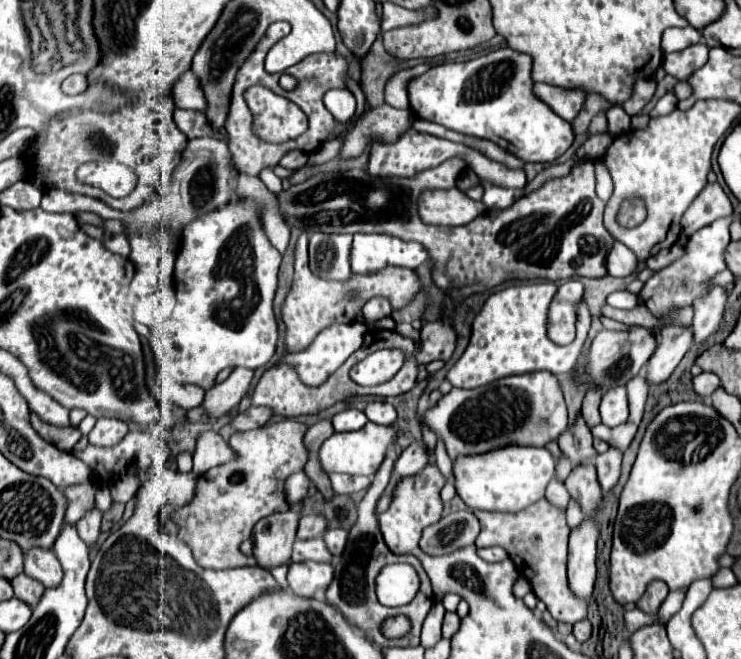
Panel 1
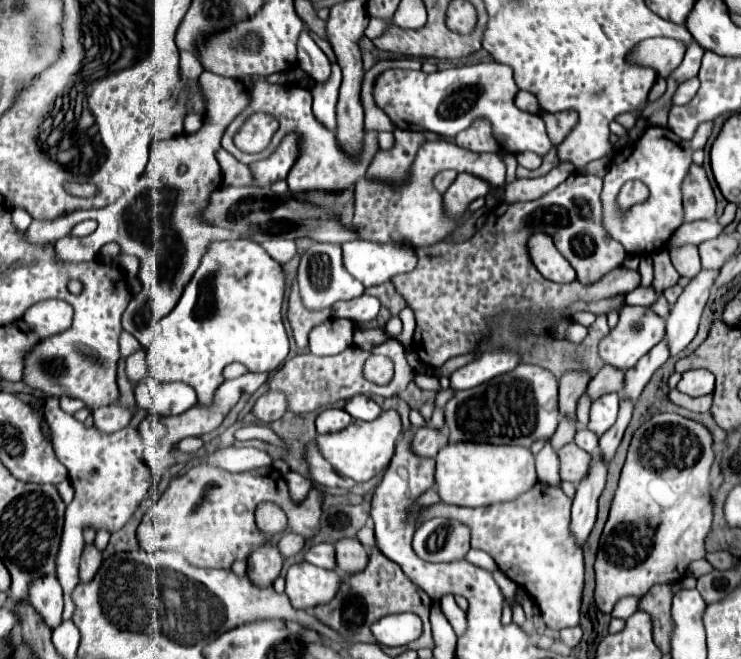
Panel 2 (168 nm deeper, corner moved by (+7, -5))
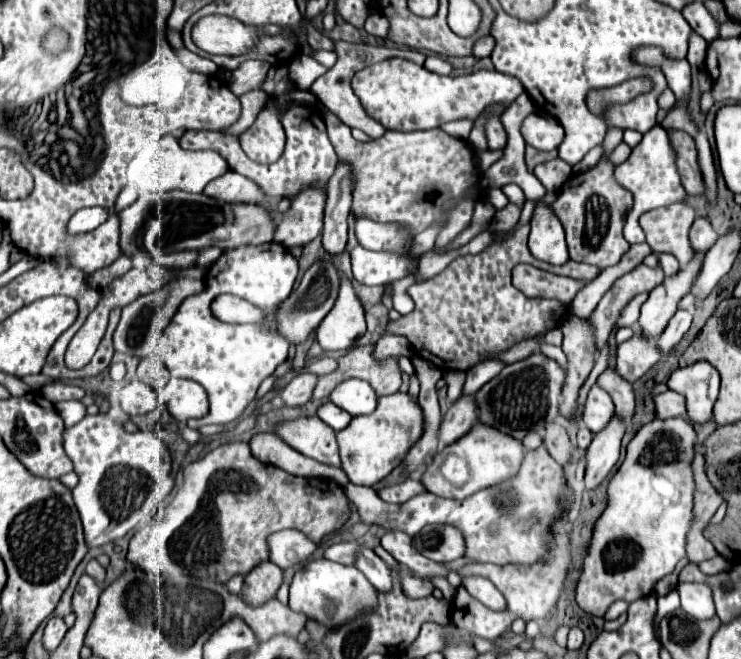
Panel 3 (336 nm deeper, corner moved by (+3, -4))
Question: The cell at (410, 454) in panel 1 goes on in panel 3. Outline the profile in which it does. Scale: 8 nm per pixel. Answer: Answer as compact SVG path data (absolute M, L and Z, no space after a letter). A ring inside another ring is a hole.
M472 396L458 398L448 412L442 416L442 424L438 430L440 446L454 444L476 424L476 406L472 406Z

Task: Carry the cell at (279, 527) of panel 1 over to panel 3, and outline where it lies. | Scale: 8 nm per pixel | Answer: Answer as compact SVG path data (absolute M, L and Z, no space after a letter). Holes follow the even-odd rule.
M266 560L266 562L258 564L252 572L246 574L240 594L244 594L244 598L248 598L248 602L258 606L260 602L264 602L268 598L274 598L280 584L282 584L282 568L276 566L274 562Z

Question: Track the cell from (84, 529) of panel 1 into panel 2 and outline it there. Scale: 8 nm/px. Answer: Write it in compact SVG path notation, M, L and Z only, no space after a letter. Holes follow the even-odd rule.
M88 545L80 561L80 581L82 583L92 581L92 575L96 575L96 571L100 569L100 563L102 563L102 553L94 545Z

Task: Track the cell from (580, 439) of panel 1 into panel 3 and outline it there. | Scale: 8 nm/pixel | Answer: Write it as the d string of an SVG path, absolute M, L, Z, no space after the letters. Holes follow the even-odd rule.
M644 264L636 266L636 270L624 274L622 278L618 278L612 288L604 294L604 298L598 302L596 310L592 312L592 316L588 318L592 334L594 334L594 346L596 352L600 352L606 342L608 342L608 334L620 314L620 310L628 304L628 300L640 292L650 292L656 286L660 286L664 280L664 272L656 266L656 268L648 268Z

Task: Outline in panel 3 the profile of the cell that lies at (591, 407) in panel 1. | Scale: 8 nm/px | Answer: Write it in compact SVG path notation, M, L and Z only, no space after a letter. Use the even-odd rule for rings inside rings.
M636 330L636 334L628 342L618 344L616 372L628 382L636 382L658 360L660 360L660 354L656 354L654 342L644 342L644 338L640 338L640 332Z

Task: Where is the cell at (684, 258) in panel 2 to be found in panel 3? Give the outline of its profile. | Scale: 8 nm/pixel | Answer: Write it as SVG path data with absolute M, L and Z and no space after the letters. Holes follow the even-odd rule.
M676 204L650 210L640 218L640 226L656 254L668 252L678 258L680 266L686 266L694 258L694 248L688 238L694 218L696 214L688 204Z

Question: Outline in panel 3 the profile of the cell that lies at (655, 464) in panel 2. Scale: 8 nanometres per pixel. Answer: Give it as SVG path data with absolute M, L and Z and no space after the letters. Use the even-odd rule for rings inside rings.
M668 418L668 420L652 420L646 426L642 426L638 430L638 434L630 440L628 444L628 454L626 460L622 462L622 466L618 468L618 472L612 476L610 484L608 484L608 508L604 510L604 514L600 516L600 520L594 526L594 534L592 534L592 542L588 548L588 554L584 558L584 572L580 576L578 588L576 588L576 602L578 606L594 616L604 616L606 610L610 608L612 602L616 600L626 600L626 602L634 602L636 598L644 598L652 592L654 584L664 578L666 574L670 574L676 566L676 562L680 558L684 558L684 548L686 548L686 536L690 532L690 526L694 522L694 472L692 472L692 460L694 460L694 442L696 442L696 430L694 426L686 420L686 418Z

